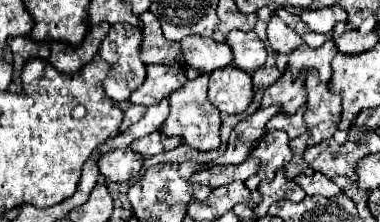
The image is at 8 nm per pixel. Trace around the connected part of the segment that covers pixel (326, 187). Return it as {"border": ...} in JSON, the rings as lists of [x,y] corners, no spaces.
{"border":[[[314,172],[312,176],[296,176],[294,180],[304,188],[304,192],[308,196],[320,194],[324,198],[332,198],[332,196],[336,196],[340,192],[340,188],[332,180],[328,180],[322,172]]]}

